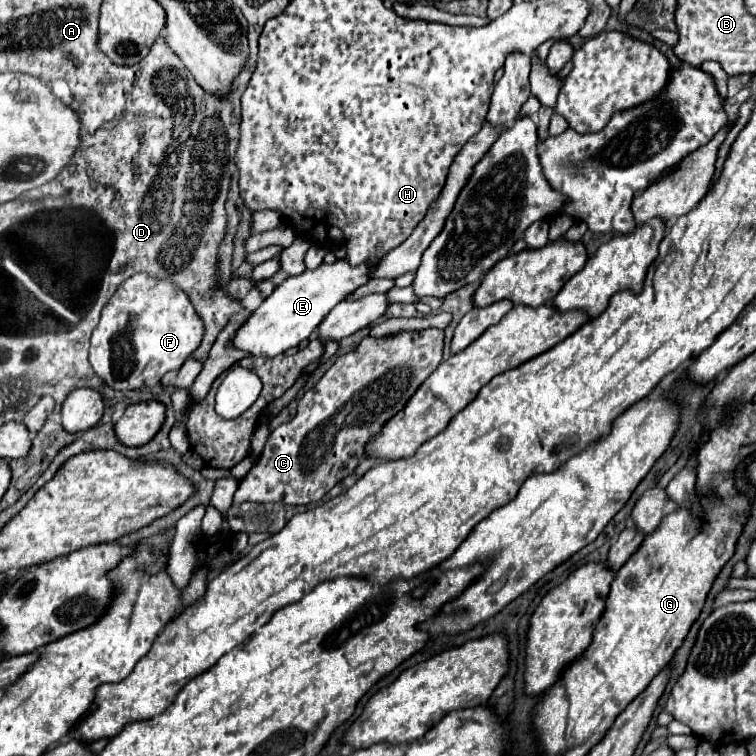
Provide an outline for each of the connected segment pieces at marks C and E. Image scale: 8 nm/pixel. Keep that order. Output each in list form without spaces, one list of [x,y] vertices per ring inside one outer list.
[[[441,329],[365,337],[353,351],[337,357],[319,383],[299,399],[297,415],[267,437],[257,463],[239,481],[233,503],[317,503],[333,485],[353,473],[365,443],[405,407],[417,387],[441,363],[441,355]]]
[[[337,259],[333,265],[319,265],[317,269],[305,269],[297,277],[287,277],[279,287],[273,289],[273,293],[259,305],[255,313],[249,315],[249,319],[237,329],[233,337],[235,349],[247,351],[249,355],[261,355],[261,357],[275,357],[285,353],[291,347],[297,347],[301,341],[305,341],[317,325],[323,321],[323,317],[349,293],[353,293],[357,287],[367,283],[369,279],[369,267],[375,263],[369,263],[367,267],[351,267],[347,259]]]

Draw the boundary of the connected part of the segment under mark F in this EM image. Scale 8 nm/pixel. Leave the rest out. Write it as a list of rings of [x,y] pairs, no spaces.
[[[135,273],[119,285],[111,301],[103,307],[91,337],[89,363],[111,389],[155,387],[167,371],[179,369],[199,347],[203,331],[203,321],[177,285]]]

